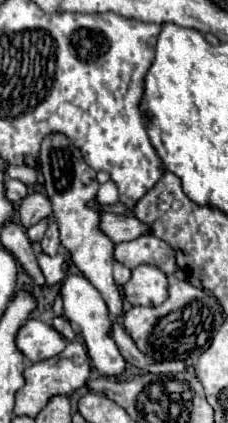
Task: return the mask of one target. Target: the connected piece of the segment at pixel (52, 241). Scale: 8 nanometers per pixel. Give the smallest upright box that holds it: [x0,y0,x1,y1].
[41,222,61,256]

